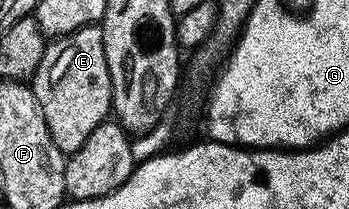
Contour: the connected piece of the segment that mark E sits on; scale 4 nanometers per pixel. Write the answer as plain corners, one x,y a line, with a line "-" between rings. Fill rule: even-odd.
99,25
87,26
49,45
30,89
46,116
54,144
66,156
74,155
95,130
113,113
110,67
106,60
103,32

